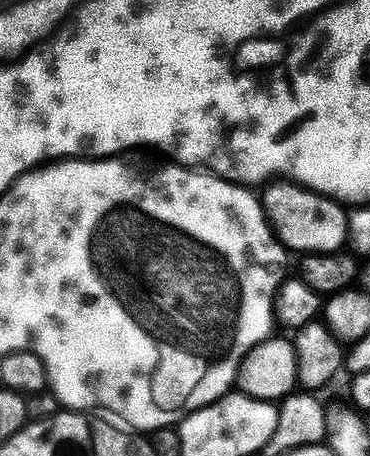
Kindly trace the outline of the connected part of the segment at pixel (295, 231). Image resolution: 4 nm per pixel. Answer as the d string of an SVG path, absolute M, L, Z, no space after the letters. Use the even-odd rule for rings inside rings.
M275 180L262 191L261 201L271 228L281 245L299 256L338 254L347 242L347 214L342 205L316 190L307 190L295 182Z

